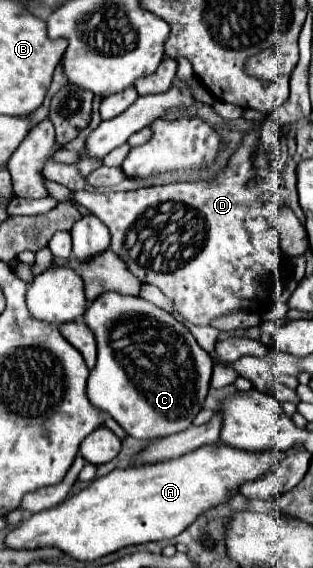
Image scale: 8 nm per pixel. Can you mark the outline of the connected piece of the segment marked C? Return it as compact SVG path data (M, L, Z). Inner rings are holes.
M103 293L97 297L85 311L85 323L97 341L97 363L87 379L89 401L97 409L107 411L127 431L127 435L137 439L159 439L185 431L203 407L213 371L209 353L199 347L193 333L171 313L159 309L147 299L121 293Z

